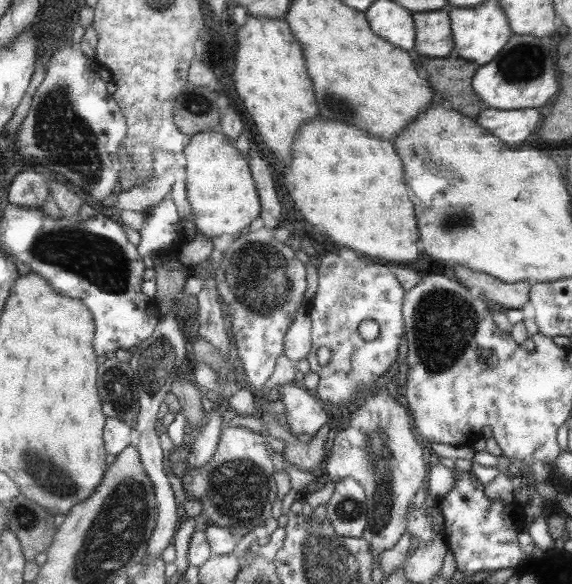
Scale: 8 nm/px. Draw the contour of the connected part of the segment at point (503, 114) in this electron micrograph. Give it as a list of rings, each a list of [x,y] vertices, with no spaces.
[[[483,108],[475,122],[483,128],[489,128],[489,133],[505,144],[519,144],[523,142],[529,132],[537,128],[539,114],[533,108],[519,110],[501,110],[497,108]]]

